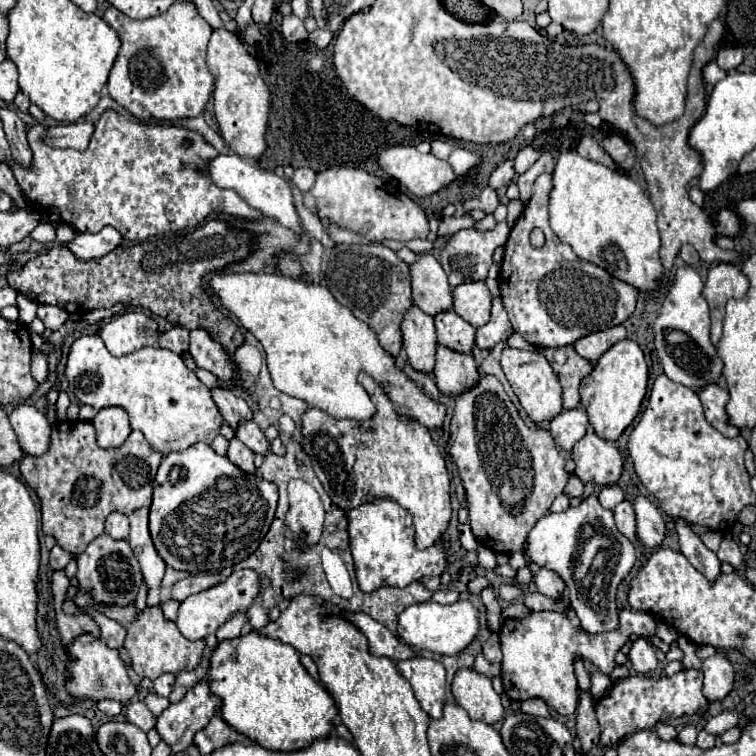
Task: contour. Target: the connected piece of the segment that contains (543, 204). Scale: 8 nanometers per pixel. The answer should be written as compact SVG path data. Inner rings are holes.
M541 174L533 184L533 196L529 204L525 206L505 244L499 288L515 332L519 332L533 346L561 348L573 346L587 334L623 324L635 312L641 292L635 286L611 276L603 268L577 258L567 244L559 242L559 238L549 228L549 190L551 174ZM533 228L541 228L545 234L545 246L539 250L529 244L529 232Z

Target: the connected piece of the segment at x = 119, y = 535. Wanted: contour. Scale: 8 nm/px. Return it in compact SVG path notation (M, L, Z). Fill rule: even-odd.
M113 512L105 522L105 532L115 540L125 540L129 536L129 520L121 512Z

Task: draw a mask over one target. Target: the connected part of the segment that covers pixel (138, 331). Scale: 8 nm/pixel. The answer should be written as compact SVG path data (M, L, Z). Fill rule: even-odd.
M127 312L103 324L99 336L113 356L125 356L139 348L153 346L159 338L159 330L153 318L141 312Z

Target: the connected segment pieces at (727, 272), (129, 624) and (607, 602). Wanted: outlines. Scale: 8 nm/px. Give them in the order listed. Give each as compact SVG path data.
M717 264L709 270L707 284L703 288L703 298L711 308L711 342L717 346L723 330L725 304L729 298L743 298L749 290L749 280L743 276L741 268L733 264Z
M135 606L131 608L95 608L99 612L103 612L105 616L121 622L127 628L127 638L125 638L125 650L131 656L131 666L133 670L141 676L141 678L159 678L165 672L177 674L183 668L195 668L195 664L199 664L201 652L205 642L203 640L187 640L181 636L181 632L177 630L175 622L167 622L163 618L161 608L145 608L141 614L135 612Z
M589 496L583 498L583 502L577 508L569 508L561 514L549 514L543 520L535 524L535 528L529 532L527 538L527 552L529 560L537 564L539 568L549 568L557 572L563 582L567 584L567 590L571 590L571 606L575 608L581 626L587 632L607 632L615 628L617 624L617 604L615 604L615 592L619 582L631 572L635 564L635 552L633 544L615 528L613 522L613 512L605 510L597 498Z

